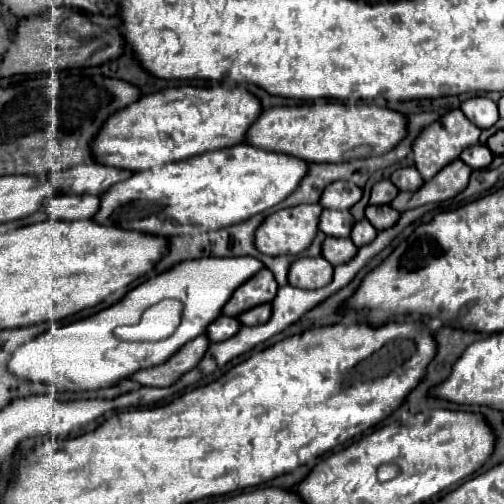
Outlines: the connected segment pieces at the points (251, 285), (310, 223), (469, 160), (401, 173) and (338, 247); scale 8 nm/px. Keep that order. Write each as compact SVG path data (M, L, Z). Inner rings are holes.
M260 269L254 277L250 277L246 283L242 283L242 287L238 287L234 291L234 295L230 297L230 301L224 307L224 313L230 317L238 317L240 313L262 305L262 303L270 303L274 299L278 291L278 283L272 275L270 269Z
M296 205L270 213L254 233L254 245L264 255L300 255L318 231L322 207Z
M470 145L462 151L460 159L472 169L484 169L492 163L492 153L486 145Z
M402 167L402 169L396 169L392 173L392 183L400 189L400 191L416 191L418 187L422 187L422 177L418 175L416 167Z
M326 237L322 243L322 257L332 263L346 263L348 259L352 259L356 255L356 247L354 243L350 243L350 239L336 239L336 237Z

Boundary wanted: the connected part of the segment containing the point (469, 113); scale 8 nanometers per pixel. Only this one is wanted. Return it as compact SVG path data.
M472 97L472 99L464 101L462 111L480 129L488 129L498 121L498 107L488 97Z

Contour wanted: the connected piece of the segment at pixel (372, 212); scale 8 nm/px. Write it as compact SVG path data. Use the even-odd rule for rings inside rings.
M368 205L366 207L366 219L380 231L380 229L388 229L396 223L398 219L398 211L394 211L390 205Z

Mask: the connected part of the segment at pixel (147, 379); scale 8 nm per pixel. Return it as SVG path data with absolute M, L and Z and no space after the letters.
M198 335L196 339L182 345L166 363L136 371L134 375L130 375L130 379L140 385L148 385L148 387L168 387L176 383L186 371L198 365L198 359L202 359L208 345L210 341L206 339L206 335Z

